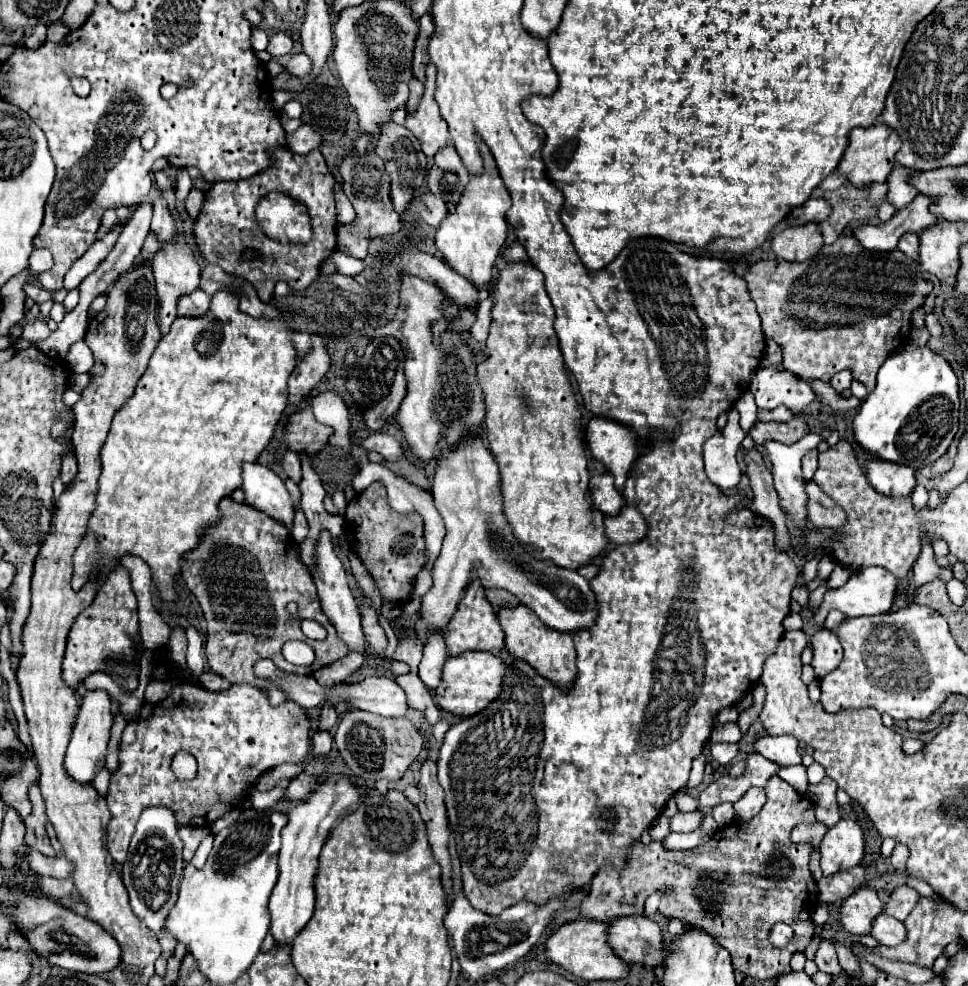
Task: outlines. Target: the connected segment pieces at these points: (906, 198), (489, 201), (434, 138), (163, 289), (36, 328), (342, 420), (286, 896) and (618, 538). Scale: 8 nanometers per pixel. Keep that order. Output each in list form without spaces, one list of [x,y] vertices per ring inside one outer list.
[[[894,168],[892,174],[888,176],[888,202],[896,208],[902,210],[908,206],[918,192],[908,184],[908,172],[904,168]]]
[[[480,142],[480,152],[484,158],[484,174],[472,176],[460,202],[456,208],[448,214],[448,218],[438,226],[436,230],[436,248],[444,254],[444,262],[456,270],[460,276],[468,278],[474,286],[486,288],[494,280],[494,262],[500,254],[508,224],[506,224],[506,212],[512,206],[512,198],[500,178],[500,172],[496,168],[496,162],[488,148]]]
[[[428,64],[426,76],[428,80],[426,80],[424,98],[420,100],[418,110],[406,118],[404,126],[420,140],[422,152],[428,158],[434,158],[436,152],[448,144],[448,126],[444,118],[440,118],[440,108],[436,106],[436,100],[434,100],[436,66]]]
[[[164,171],[155,172],[154,178],[157,187],[164,192],[172,218],[176,222],[176,234],[168,242],[162,242],[160,250],[152,258],[152,268],[154,268],[154,278],[156,278],[156,292],[158,292],[158,324],[160,324],[162,334],[166,334],[170,330],[170,324],[178,316],[178,312],[176,312],[178,298],[182,294],[190,294],[192,290],[198,288],[198,282],[200,282],[200,266],[196,262],[194,248],[186,240],[184,220],[182,220],[182,216],[178,214],[178,210],[175,207],[176,198],[172,190],[171,180],[164,174]]]
[[[34,320],[34,322],[28,322],[24,328],[22,328],[22,338],[28,340],[28,342],[36,342],[36,340],[44,340],[48,338],[50,334],[50,328],[44,320]]]
[[[322,392],[316,397],[307,396],[303,402],[314,408],[314,416],[320,424],[334,428],[334,436],[330,440],[334,440],[334,444],[342,446],[350,454],[350,450],[348,450],[350,412],[348,412],[348,406],[344,404],[344,400],[334,392]]]
[[[330,774],[314,792],[310,792],[306,802],[298,802],[288,808],[288,824],[282,830],[282,848],[278,858],[280,878],[270,896],[270,932],[278,946],[290,946],[300,934],[300,930],[310,922],[314,914],[314,876],[318,868],[318,856],[322,844],[336,826],[336,822],[360,802],[358,786],[346,774]]]
[[[622,508],[618,516],[604,516],[604,536],[610,544],[630,544],[644,538],[646,522],[634,508]]]

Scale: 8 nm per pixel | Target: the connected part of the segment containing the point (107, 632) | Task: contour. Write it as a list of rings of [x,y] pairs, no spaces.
[[[116,566],[106,574],[106,580],[100,584],[94,602],[78,614],[70,640],[66,646],[66,656],[62,664],[62,676],[68,686],[76,688],[76,684],[96,670],[104,670],[106,658],[124,658],[130,668],[134,662],[134,640],[138,642],[138,604],[132,590],[130,574],[124,566]]]

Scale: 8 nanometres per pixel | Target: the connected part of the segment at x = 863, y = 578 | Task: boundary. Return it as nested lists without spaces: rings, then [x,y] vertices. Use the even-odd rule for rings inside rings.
[[[866,568],[866,570],[862,570],[862,572],[854,572],[844,586],[834,588],[834,590],[828,590],[828,592],[824,594],[822,604],[820,604],[816,610],[812,610],[812,612],[814,612],[814,620],[822,626],[830,610],[840,610],[840,612],[842,612],[844,616],[848,616],[848,618],[884,614],[884,612],[888,612],[890,606],[892,606],[896,586],[898,586],[898,580],[896,580],[888,570],[884,570],[884,568]]]

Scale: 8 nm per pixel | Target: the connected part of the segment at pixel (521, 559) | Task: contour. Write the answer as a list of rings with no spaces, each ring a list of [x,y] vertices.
[[[468,434],[452,446],[446,442],[446,436],[440,436],[440,458],[434,466],[432,494],[436,508],[444,518],[446,536],[432,570],[434,584],[422,598],[422,610],[414,624],[414,632],[422,644],[432,630],[444,632],[474,578],[480,578],[486,588],[512,592],[550,628],[574,632],[596,620],[596,602],[588,580],[574,570],[562,570],[554,562],[534,558],[534,554],[512,534],[502,508],[498,462],[486,444],[486,434]]]

